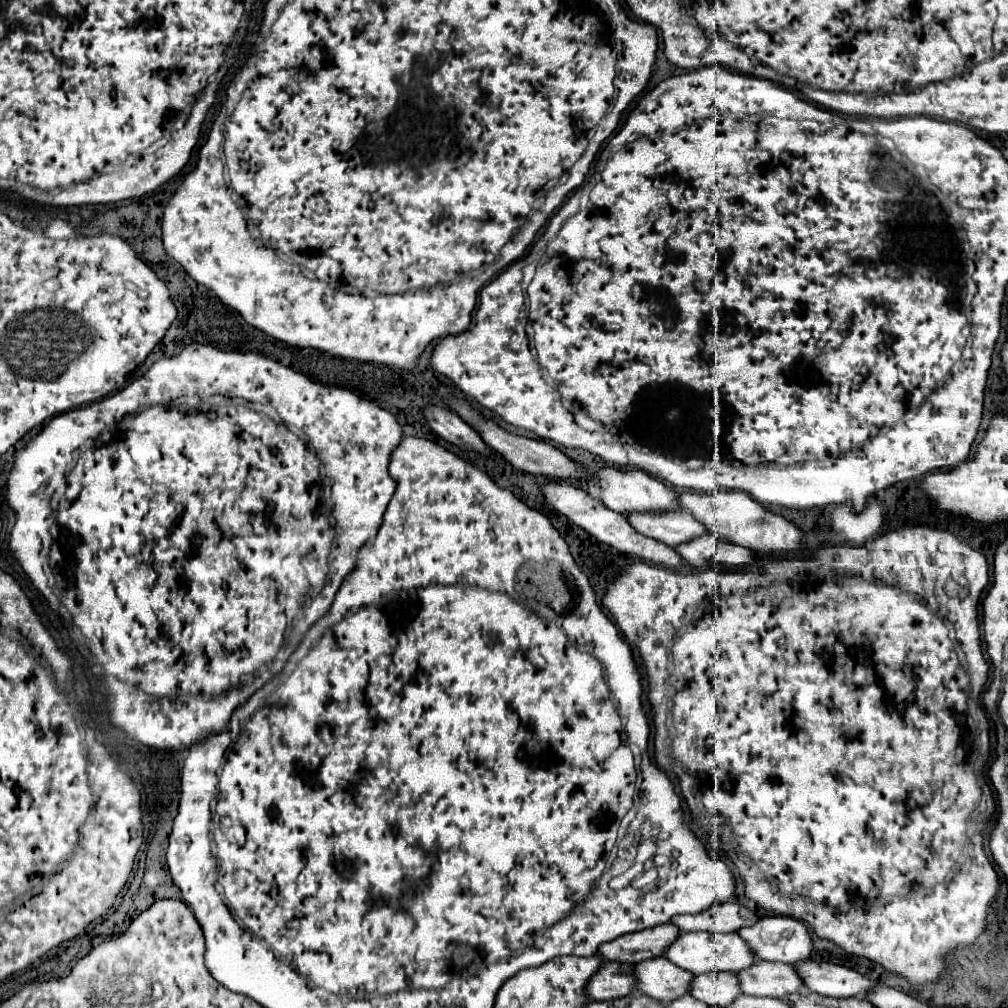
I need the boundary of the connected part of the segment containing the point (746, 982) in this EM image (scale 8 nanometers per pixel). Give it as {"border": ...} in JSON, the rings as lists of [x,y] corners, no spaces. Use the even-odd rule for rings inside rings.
{"border":[[[770,961],[754,963],[754,967],[738,973],[738,979],[742,981],[742,993],[746,995],[774,993],[766,997],[782,999],[786,995],[802,991],[804,987],[804,979],[794,965],[774,965]]]}

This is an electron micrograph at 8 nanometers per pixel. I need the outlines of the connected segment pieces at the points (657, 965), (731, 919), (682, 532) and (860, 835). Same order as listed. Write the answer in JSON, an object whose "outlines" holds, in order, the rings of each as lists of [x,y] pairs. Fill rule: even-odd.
{"outlines":[[[[664,957],[642,961],[634,971],[638,977],[638,991],[664,1003],[688,995],[690,981],[694,979],[692,973],[686,973],[686,969],[678,969],[678,965],[666,961]]],[[[718,901],[710,909],[698,915],[682,915],[672,917],[672,923],[678,925],[680,931],[712,931],[712,933],[734,933],[742,927],[754,925],[760,917],[748,907],[734,901]]],[[[690,511],[666,513],[666,517],[628,517],[628,521],[638,533],[670,547],[678,547],[710,533],[706,525],[702,525],[702,521],[698,521]]],[[[904,527],[904,529],[896,529],[896,531],[890,531],[890,533],[886,533],[886,535],[882,535],[882,537],[876,537],[876,539],[870,539],[870,541],[866,541],[866,545],[864,545],[864,547],[824,547],[824,549],[818,549],[818,550],[815,550],[815,551],[814,551],[814,552],[809,552],[809,553],[808,553],[808,554],[807,554],[807,556],[805,556],[805,557],[806,557],[806,559],[792,559],[792,561],[778,561],[778,563],[764,563],[764,565],[760,565],[760,563],[758,563],[758,565],[752,565],[752,567],[746,567],[746,569],[758,569],[758,571],[718,571],[718,570],[719,570],[719,569],[716,569],[716,568],[714,568],[714,567],[712,567],[712,568],[709,568],[709,569],[708,569],[708,571],[704,571],[704,572],[698,572],[698,573],[695,573],[695,572],[691,572],[691,573],[680,573],[680,571],[670,571],[670,569],[669,569],[669,568],[664,568],[664,567],[654,567],[654,565],[648,565],[648,563],[644,563],[644,562],[636,562],[636,563],[633,563],[633,562],[627,562],[627,563],[626,563],[626,564],[625,564],[625,563],[624,563],[624,564],[623,564],[623,563],[621,563],[621,564],[620,564],[620,571],[618,571],[618,579],[616,579],[616,581],[614,581],[614,583],[612,583],[612,585],[610,585],[610,587],[608,587],[608,591],[606,591],[606,597],[604,597],[604,599],[602,599],[602,603],[604,603],[604,605],[606,605],[606,609],[608,609],[608,611],[610,611],[610,613],[612,613],[612,615],[614,615],[614,617],[616,617],[616,623],[618,623],[618,627],[620,627],[620,631],[622,631],[622,635],[624,635],[624,639],[626,639],[626,641],[628,641],[628,643],[632,643],[632,645],[636,645],[636,647],[638,647],[638,651],[640,651],[640,655],[642,655],[642,661],[644,661],[644,667],[646,667],[646,673],[648,673],[648,681],[650,681],[650,693],[648,693],[648,699],[650,699],[650,703],[652,703],[652,709],[654,709],[654,725],[656,725],[656,737],[654,737],[654,745],[656,745],[656,761],[658,761],[658,765],[660,765],[660,767],[664,767],[664,769],[668,769],[668,771],[674,771],[674,773],[676,773],[676,775],[678,775],[678,777],[680,777],[680,787],[682,787],[682,793],[684,793],[684,797],[686,797],[686,801],[688,801],[688,805],[690,805],[690,809],[694,809],[694,811],[696,811],[696,813],[702,813],[702,807],[704,807],[704,805],[706,805],[706,811],[708,811],[708,813],[710,813],[710,815],[712,815],[712,817],[718,817],[718,815],[726,815],[726,817],[728,817],[728,819],[730,819],[730,823],[732,823],[732,827],[734,827],[734,845],[736,845],[736,847],[738,847],[738,849],[740,849],[740,851],[742,851],[742,853],[744,853],[744,855],[746,855],[746,857],[750,857],[750,859],[752,859],[752,861],[754,861],[754,863],[738,863],[738,869],[740,869],[740,873],[742,873],[742,877],[744,877],[744,881],[746,881],[746,885],[748,885],[748,891],[746,891],[746,895],[748,895],[748,897],[750,897],[750,899],[754,899],[754,901],[758,901],[758,903],[760,903],[760,905],[762,905],[762,907],[766,907],[766,909],[768,909],[768,911],[774,911],[774,913],[784,913],[784,915],[792,915],[792,917],[796,917],[796,919],[800,919],[800,921],[804,921],[804,923],[806,923],[806,925],[808,925],[808,927],[810,927],[810,931],[812,931],[812,933],[816,933],[816,935],[818,935],[818,937],[824,937],[824,939],[830,939],[830,941],[834,941],[834,943],[836,943],[836,945],[840,945],[840,947],[842,947],[842,949],[844,949],[844,951],[846,951],[846,953],[852,953],[852,955],[860,955],[860,957],[866,957],[866,959],[870,959],[870,961],[876,961],[876,963],[880,963],[880,965],[882,965],[882,967],[884,967],[884,969],[888,969],[888,971],[892,971],[892,973],[898,973],[898,975],[902,975],[902,977],[906,977],[906,979],[908,979],[908,981],[910,981],[910,983],[912,983],[912,985],[916,985],[916,983],[926,983],[926,981],[932,981],[932,983],[934,983],[934,981],[938,981],[938,979],[940,979],[940,977],[942,977],[942,975],[944,975],[944,971],[946,971],[946,963],[944,963],[944,955],[946,955],[946,953],[950,953],[950,951],[954,951],[954,949],[956,949],[956,945],[970,945],[970,943],[974,943],[974,941],[976,941],[976,937],[978,937],[978,935],[980,935],[980,933],[982,933],[982,931],[984,931],[984,919],[986,919],[986,911],[988,911],[988,905],[990,905],[990,901],[992,901],[992,899],[994,899],[994,895],[996,895],[996,893],[998,893],[998,885],[1000,885],[1000,883],[998,883],[998,875],[996,875],[996,871],[994,871],[994,867],[992,867],[992,863],[990,863],[990,859],[988,859],[988,857],[986,857],[986,853],[984,853],[984,848],[983,848],[983,842],[984,842],[984,837],[983,837],[983,831],[984,831],[984,829],[985,829],[985,827],[986,827],[986,823],[987,823],[987,821],[988,821],[988,820],[989,820],[989,819],[988,819],[988,818],[986,818],[986,817],[987,817],[987,814],[988,814],[988,810],[987,810],[987,802],[986,802],[986,800],[987,800],[987,798],[988,798],[988,796],[989,796],[989,794],[990,794],[990,793],[982,793],[982,779],[980,779],[980,777],[982,777],[982,769],[984,769],[984,763],[986,763],[986,759],[988,759],[988,737],[986,737],[986,731],[988,731],[988,723],[986,723],[986,715],[984,715],[984,713],[982,713],[982,709],[980,709],[980,705],[978,705],[978,693],[980,693],[980,689],[982,689],[982,685],[984,685],[984,683],[986,683],[986,679],[988,679],[988,665],[986,665],[986,661],[984,661],[984,657],[982,657],[982,649],[980,649],[980,629],[978,629],[978,619],[976,619],[976,607],[978,607],[978,599],[980,599],[980,595],[982,595],[982,591],[984,591],[984,587],[986,587],[986,585],[988,585],[988,563],[986,563],[986,559],[984,559],[984,555],[982,555],[982,553],[978,553],[978,551],[974,551],[974,549],[972,549],[972,547],[970,547],[970,545],[968,545],[968,543],[962,543],[962,541],[960,541],[960,539],[958,539],[958,537],[956,537],[956,535],[952,535],[952,533],[950,533],[950,531],[944,531],[944,529],[932,529],[932,527]],[[670,699],[671,699],[671,701],[672,701],[672,719],[674,719],[674,737],[672,737],[672,753],[670,753],[670,743],[668,743],[668,725],[666,725],[666,721],[668,721],[668,717],[670,717]],[[690,775],[692,775],[692,777],[694,777],[694,779],[696,779],[696,785],[698,785],[698,789],[700,789],[700,791],[702,791],[702,801],[704,801],[704,805],[702,805],[702,801],[700,801],[700,797],[696,797],[696,795],[694,795],[694,793],[692,793],[692,787],[690,787]]]]}

